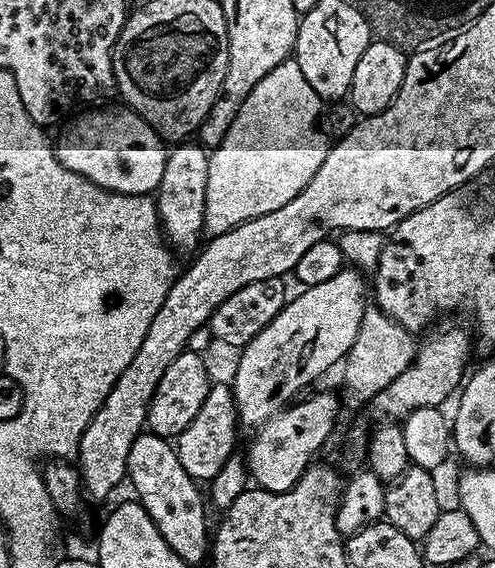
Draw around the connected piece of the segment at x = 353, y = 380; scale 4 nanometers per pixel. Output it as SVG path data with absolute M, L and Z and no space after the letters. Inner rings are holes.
M376 306L367 307L361 318L360 330L356 334L352 348L344 359L344 380L350 390L344 394L343 406L339 409L341 421L353 418L356 410L370 400L375 400L384 388L411 366L417 354L417 341L409 330L396 324Z

